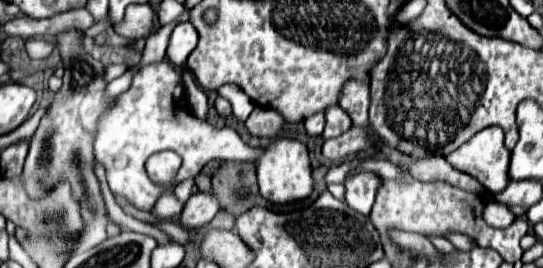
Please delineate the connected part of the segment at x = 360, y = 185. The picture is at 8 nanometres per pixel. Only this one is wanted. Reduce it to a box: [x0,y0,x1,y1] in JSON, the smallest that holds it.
[344,172,380,214]

